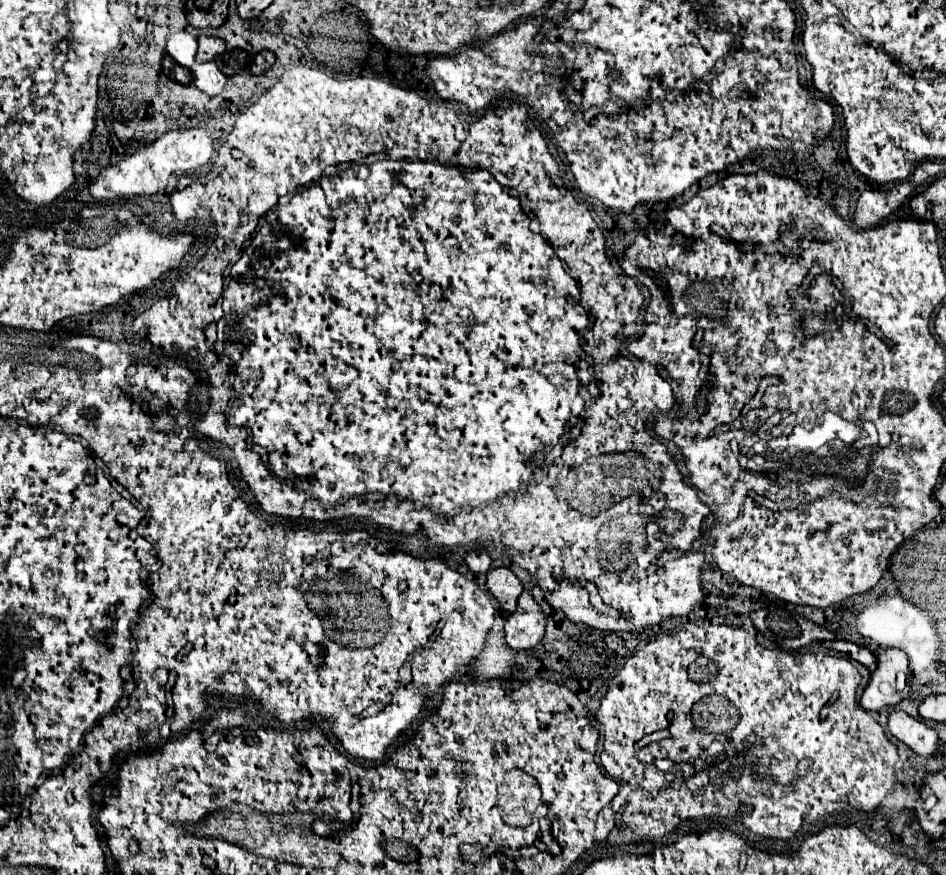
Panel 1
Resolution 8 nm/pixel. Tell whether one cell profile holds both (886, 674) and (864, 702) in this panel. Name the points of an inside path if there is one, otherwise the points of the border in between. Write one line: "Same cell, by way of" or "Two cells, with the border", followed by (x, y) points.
Same cell, by way of (872, 687)

